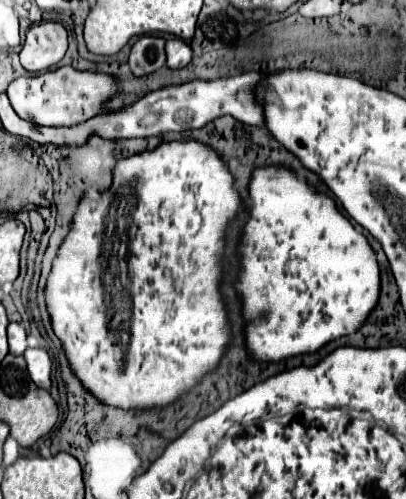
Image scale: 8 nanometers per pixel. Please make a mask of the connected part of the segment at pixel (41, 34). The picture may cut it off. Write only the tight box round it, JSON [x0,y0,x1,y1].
[19,21,67,73]

